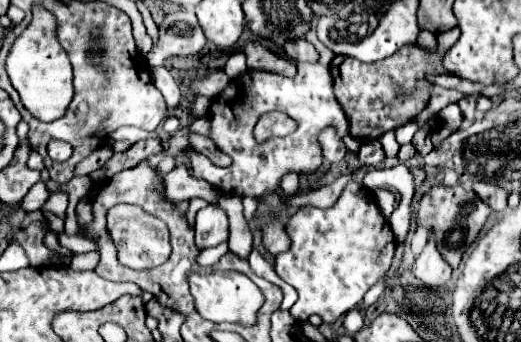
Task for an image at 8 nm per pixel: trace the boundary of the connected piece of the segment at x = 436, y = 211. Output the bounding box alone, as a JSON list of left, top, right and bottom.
[418,183,492,269]

